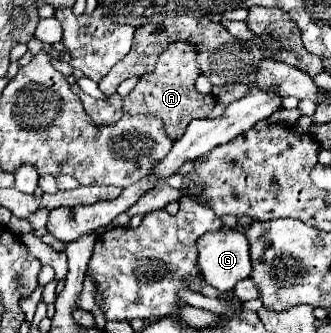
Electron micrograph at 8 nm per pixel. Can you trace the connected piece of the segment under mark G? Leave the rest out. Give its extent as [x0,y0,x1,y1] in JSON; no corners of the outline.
[198,231,252,291]

